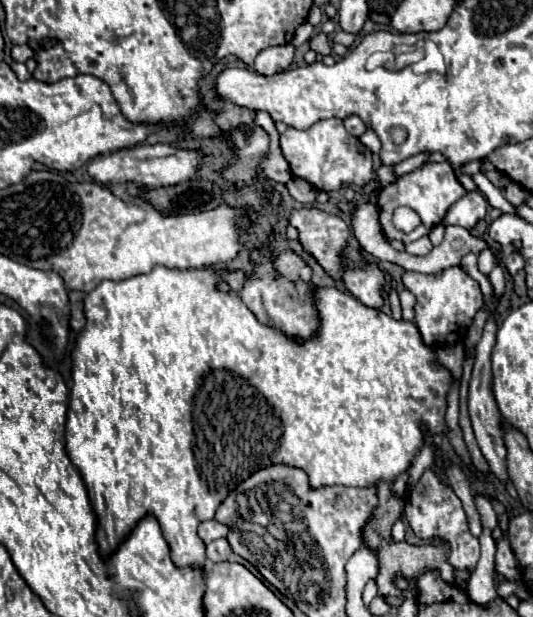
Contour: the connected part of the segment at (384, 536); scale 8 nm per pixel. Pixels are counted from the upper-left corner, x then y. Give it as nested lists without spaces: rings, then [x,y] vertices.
[[[381,482],[377,486],[377,496],[379,496],[379,504],[377,508],[373,510],[373,516],[371,520],[363,526],[363,544],[365,548],[373,550],[379,558],[379,574],[375,578],[377,582],[377,596],[383,596],[383,598],[413,598],[417,594],[415,586],[407,588],[407,590],[399,590],[391,580],[395,574],[403,574],[403,576],[409,576],[409,578],[415,578],[419,576],[421,572],[425,572],[427,568],[439,568],[441,570],[441,578],[449,584],[453,584],[453,566],[449,564],[449,544],[445,540],[439,540],[439,544],[423,544],[423,548],[415,548],[413,544],[407,544],[407,542],[393,542],[391,538],[391,528],[393,524],[397,522],[397,518],[401,516],[401,510],[403,510],[403,500],[397,500],[393,494],[391,494],[391,484],[385,484]]]

